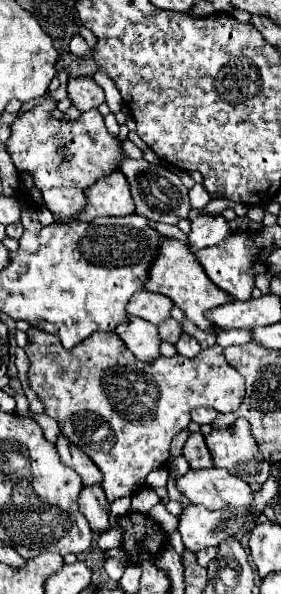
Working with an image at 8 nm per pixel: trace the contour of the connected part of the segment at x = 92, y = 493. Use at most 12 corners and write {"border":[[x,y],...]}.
{"border":[[101,485],[81,491],[79,509],[93,533],[109,529],[109,505]]}

